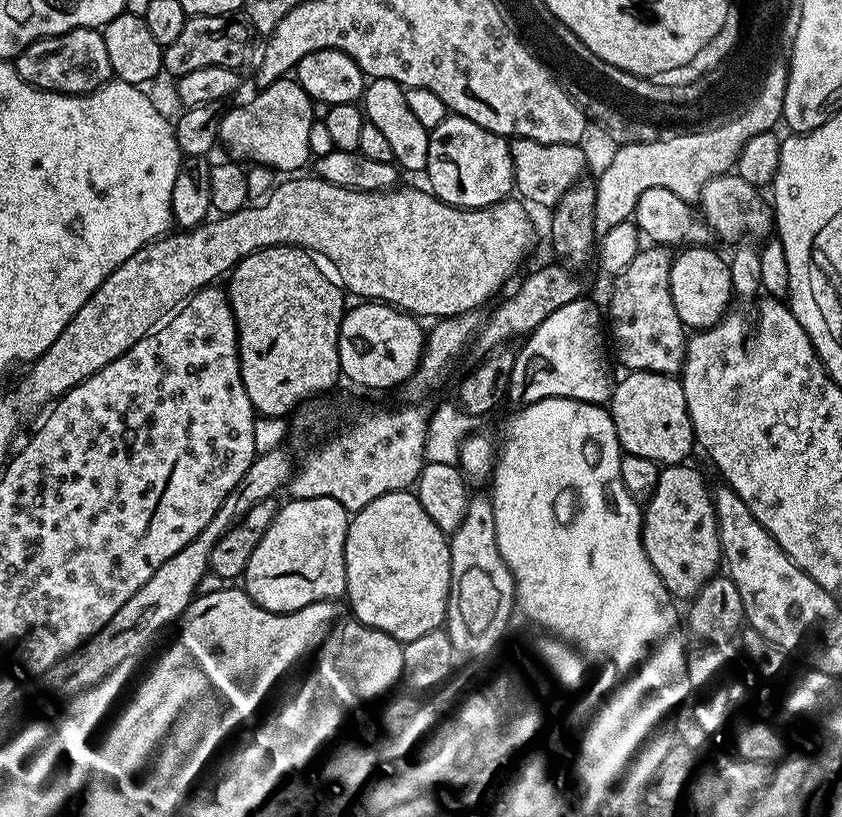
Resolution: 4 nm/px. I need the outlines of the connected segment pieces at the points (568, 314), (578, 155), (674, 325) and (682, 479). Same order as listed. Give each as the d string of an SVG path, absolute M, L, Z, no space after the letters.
M581 296L574 302L568 302L565 306L560 306L558 310L554 310L554 313L550 314L550 317L546 318L546 321L540 323L533 332L528 334L527 338L521 343L523 344L522 348L519 348L516 352L515 364L511 370L511 377L508 379L507 401L516 404L515 406L523 406L533 404L536 401L549 400L550 397L566 397L571 400L585 401L587 404L605 405L611 399L614 378L610 376L610 370L604 354L604 346L602 344L602 320L604 324L601 307L599 310L597 304L592 300L588 300L586 296Z
M522 138L513 139L510 147L512 179L519 199L529 205L537 204L545 210L555 208L562 194L566 194L566 190L573 188L582 179L588 167L586 156L579 144L543 144L530 138Z
M665 245L643 247L634 261L611 283L612 292L606 312L609 323L610 320L612 322L616 356L627 371L677 375L683 369L687 335L669 290L673 259L673 251Z
M685 462L661 467L654 490L642 508L642 546L646 558L650 558L650 566L654 566L658 578L662 578L669 594L677 601L684 600L683 602L691 601L698 594L698 590L706 586L708 579L717 575L722 568L714 496L710 488L708 492L708 484L699 470L691 468L690 465L691 463Z

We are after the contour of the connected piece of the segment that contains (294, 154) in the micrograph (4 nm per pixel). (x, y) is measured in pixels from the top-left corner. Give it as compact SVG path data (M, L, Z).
M295 79L276 80L270 86L260 88L253 100L240 104L220 117L219 147L229 152L231 159L252 160L253 165L275 170L277 173L296 174L304 163L309 163L310 126L314 119L314 101L302 90Z

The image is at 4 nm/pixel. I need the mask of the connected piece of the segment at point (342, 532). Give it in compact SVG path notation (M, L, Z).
M306 498L305 500L289 499L288 504L279 505L274 522L270 522L270 530L262 534L262 542L254 546L254 554L250 554L250 562L246 562L246 570L242 577L242 587L248 593L248 597L267 612L297 612L302 610L302 606L310 606L314 602L323 600L339 601L347 593L346 586L346 558L344 557L344 547L346 546L346 534L348 533L348 522L350 513L342 506L342 502L334 502L334 498Z

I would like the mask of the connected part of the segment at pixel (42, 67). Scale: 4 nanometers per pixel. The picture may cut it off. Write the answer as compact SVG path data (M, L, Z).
M75 28L57 36L47 36L41 40L35 40L17 54L14 63L16 73L30 86L41 88L43 92L61 92L67 96L85 96L88 92L98 90L103 84L107 84L109 80L113 79L110 54L106 54L103 31L94 28Z

